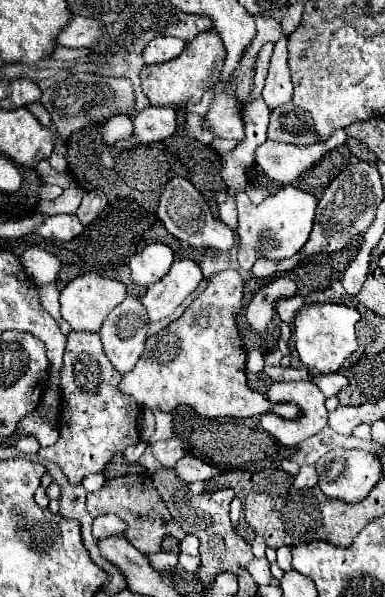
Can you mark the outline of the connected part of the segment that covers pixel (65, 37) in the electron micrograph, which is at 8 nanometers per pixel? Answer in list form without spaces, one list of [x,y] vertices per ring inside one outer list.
[[[72,17],[68,25],[56,35],[56,43],[64,47],[86,47],[86,45],[94,45],[96,39],[98,39],[98,21],[90,21],[88,17]]]

